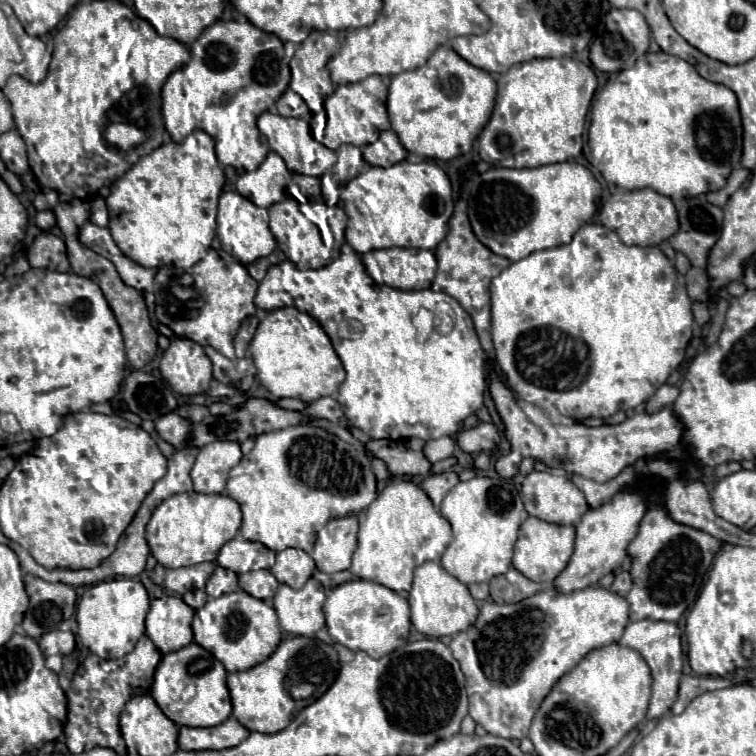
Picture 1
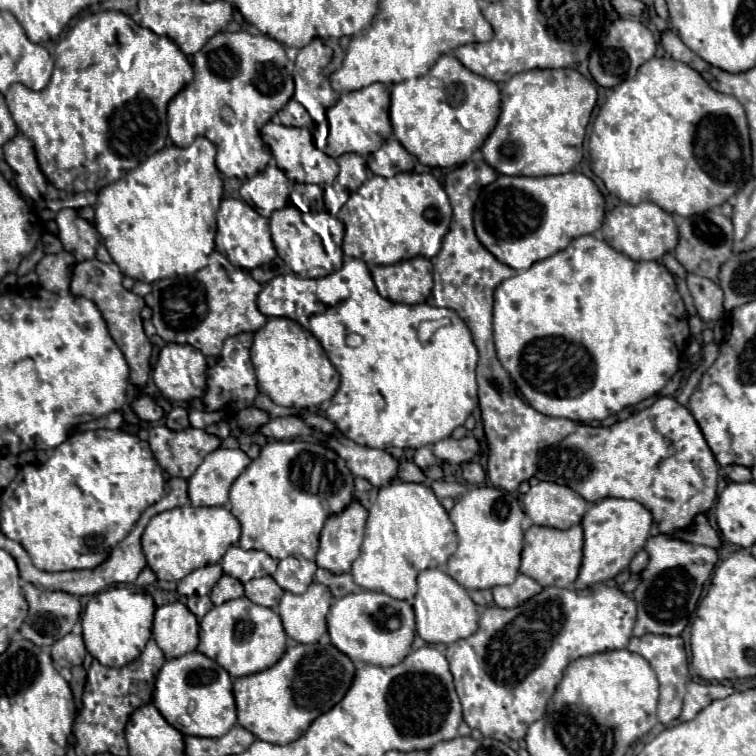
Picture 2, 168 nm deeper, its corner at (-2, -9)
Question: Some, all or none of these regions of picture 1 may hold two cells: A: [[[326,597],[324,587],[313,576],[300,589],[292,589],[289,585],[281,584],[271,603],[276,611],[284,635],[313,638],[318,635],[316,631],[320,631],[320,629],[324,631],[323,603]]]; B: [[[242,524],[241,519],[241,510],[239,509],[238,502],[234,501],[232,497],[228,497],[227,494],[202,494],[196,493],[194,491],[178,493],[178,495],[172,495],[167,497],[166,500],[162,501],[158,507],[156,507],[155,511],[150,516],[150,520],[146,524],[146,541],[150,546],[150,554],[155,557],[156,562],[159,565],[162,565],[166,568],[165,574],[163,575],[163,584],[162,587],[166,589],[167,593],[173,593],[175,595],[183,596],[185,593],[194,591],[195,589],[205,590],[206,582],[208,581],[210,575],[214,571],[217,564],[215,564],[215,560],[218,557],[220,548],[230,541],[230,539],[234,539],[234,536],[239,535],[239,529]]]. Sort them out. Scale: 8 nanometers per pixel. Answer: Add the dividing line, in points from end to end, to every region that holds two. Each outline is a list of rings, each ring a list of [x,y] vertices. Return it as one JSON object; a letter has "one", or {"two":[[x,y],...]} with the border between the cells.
{"A":"one","B":{"two":[[214,562],[204,561],[166,568]]}}

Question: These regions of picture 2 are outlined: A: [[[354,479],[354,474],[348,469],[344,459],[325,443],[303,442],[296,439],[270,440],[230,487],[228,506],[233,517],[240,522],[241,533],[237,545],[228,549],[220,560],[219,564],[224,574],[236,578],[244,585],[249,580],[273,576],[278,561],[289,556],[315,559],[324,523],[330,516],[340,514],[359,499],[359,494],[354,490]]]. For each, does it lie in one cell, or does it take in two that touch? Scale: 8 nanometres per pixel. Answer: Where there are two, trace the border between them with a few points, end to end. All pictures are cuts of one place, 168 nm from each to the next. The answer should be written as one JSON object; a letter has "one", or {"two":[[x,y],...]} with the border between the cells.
{"A":{"two":[[237,545],[243,549],[265,551],[271,557],[278,560]]}}

